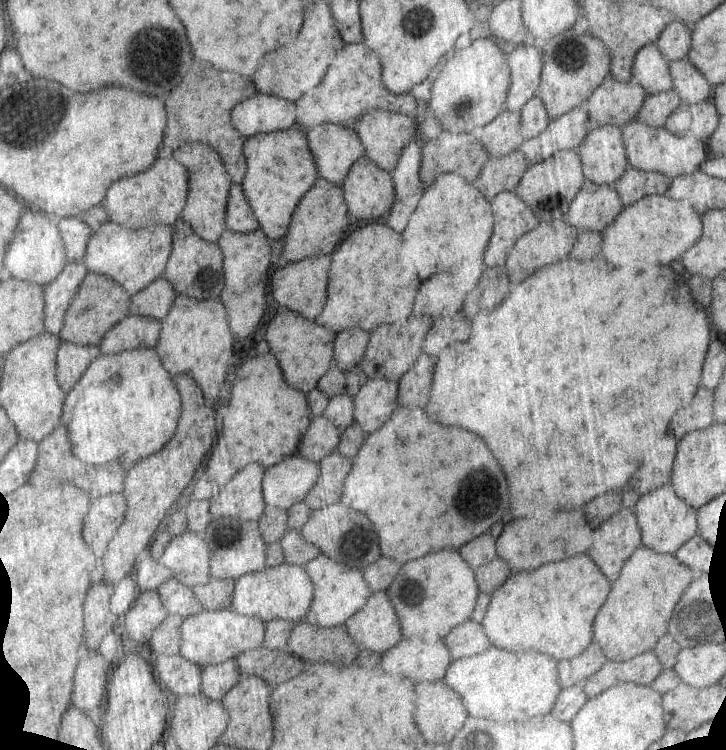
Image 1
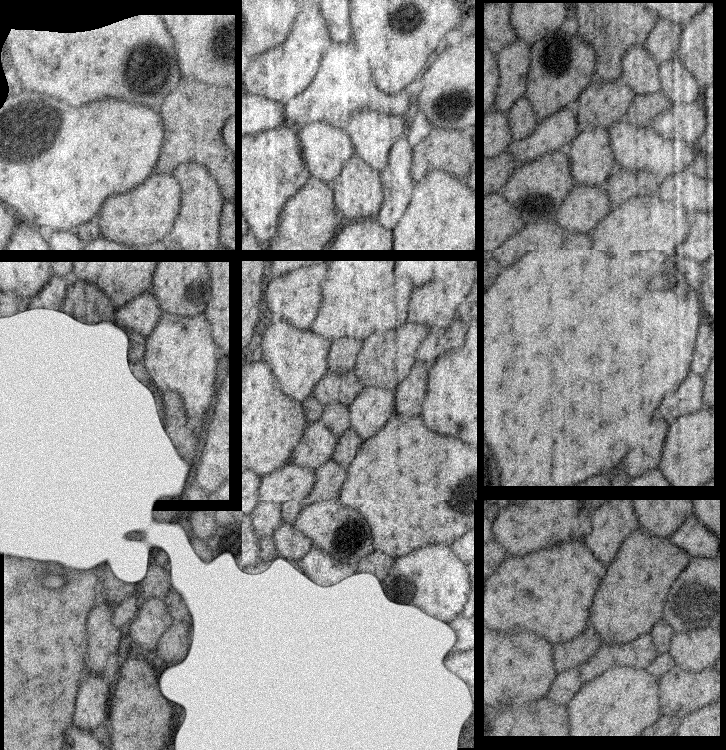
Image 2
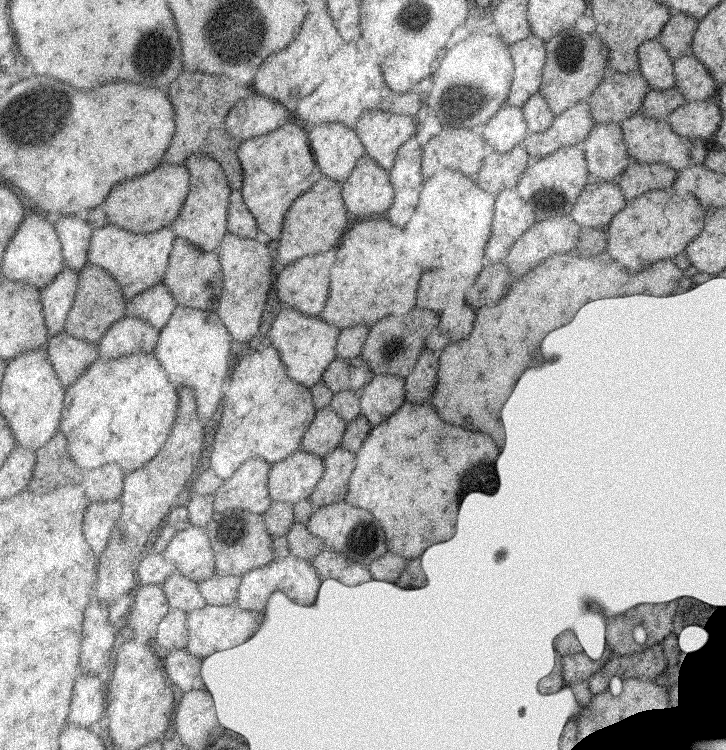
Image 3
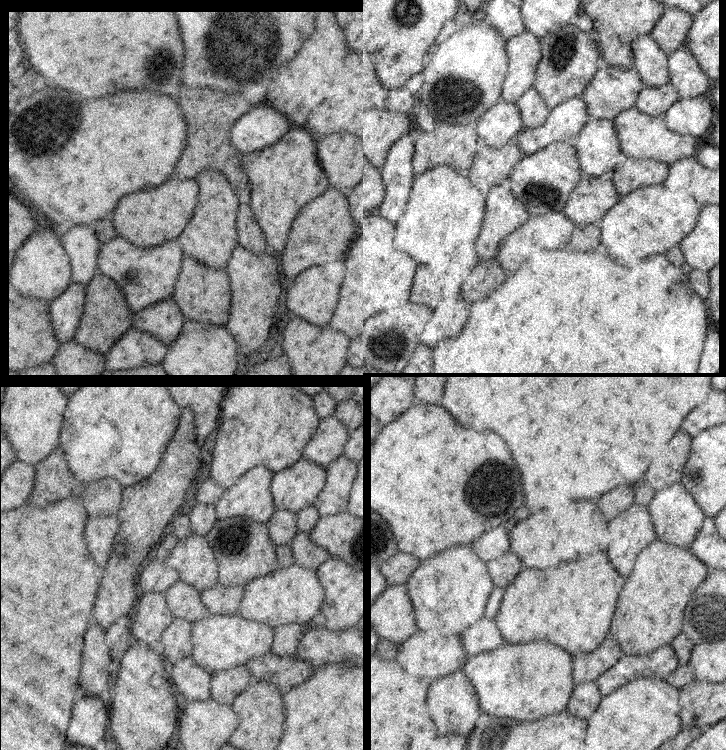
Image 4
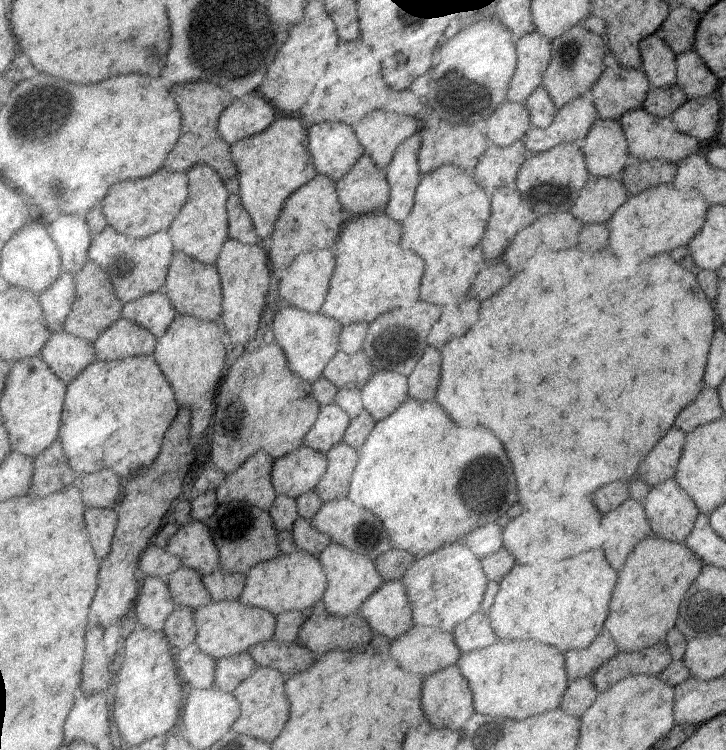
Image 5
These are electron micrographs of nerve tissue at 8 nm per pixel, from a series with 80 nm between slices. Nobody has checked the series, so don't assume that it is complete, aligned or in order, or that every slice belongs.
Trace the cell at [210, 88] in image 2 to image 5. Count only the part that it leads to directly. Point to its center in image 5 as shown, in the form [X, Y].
[201, 103]

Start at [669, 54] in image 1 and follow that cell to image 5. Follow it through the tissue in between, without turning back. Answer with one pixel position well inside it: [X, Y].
[678, 29]

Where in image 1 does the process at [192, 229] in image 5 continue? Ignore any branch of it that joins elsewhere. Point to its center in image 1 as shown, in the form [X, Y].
[206, 211]

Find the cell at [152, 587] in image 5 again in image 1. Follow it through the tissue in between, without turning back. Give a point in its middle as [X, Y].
[150, 611]

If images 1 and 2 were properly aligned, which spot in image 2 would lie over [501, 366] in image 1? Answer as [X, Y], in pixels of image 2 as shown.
[488, 351]

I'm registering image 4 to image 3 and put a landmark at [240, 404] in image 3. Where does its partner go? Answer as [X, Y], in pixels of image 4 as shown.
[241, 415]

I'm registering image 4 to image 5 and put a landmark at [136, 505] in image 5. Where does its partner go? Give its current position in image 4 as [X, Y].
[137, 516]

